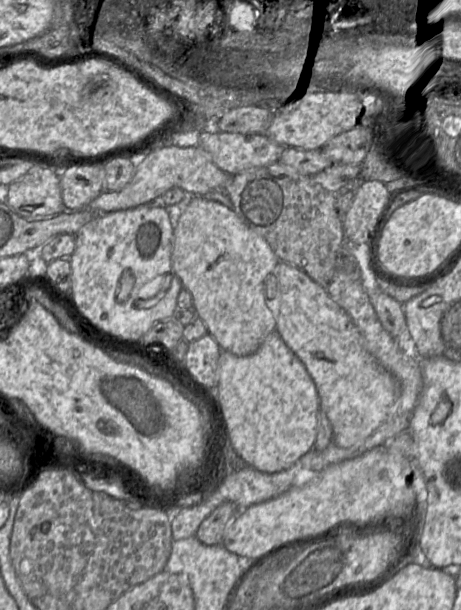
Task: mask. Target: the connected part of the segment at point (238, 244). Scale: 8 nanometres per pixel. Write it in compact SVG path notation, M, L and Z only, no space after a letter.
M194 196L175 216L171 262L183 288L192 295L196 315L203 320L221 351L237 356L251 355L276 330L276 320L264 296L264 281L279 259L266 239L249 228L234 209L203 196Z

